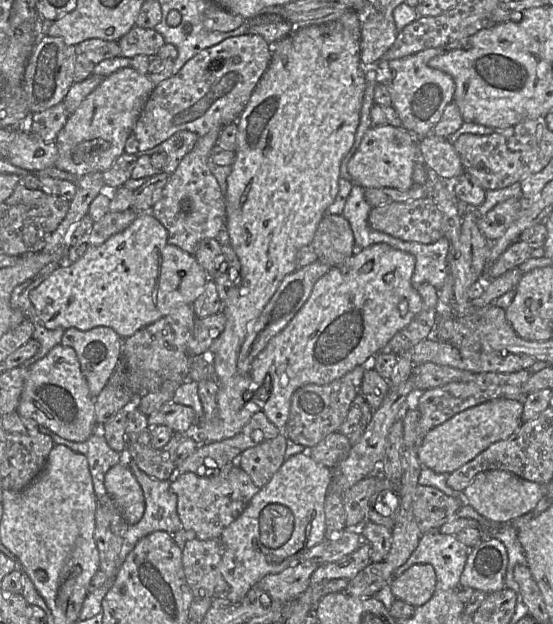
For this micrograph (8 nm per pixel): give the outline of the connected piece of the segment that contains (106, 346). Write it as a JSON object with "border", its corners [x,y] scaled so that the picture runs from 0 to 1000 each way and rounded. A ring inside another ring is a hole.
{"border":[[[181,522],[159,530],[125,526],[116,530],[110,551],[136,561],[166,636],[181,631],[213,583],[221,546],[199,524]]]}

